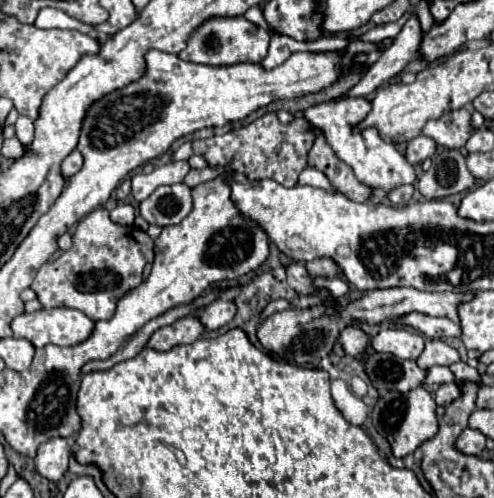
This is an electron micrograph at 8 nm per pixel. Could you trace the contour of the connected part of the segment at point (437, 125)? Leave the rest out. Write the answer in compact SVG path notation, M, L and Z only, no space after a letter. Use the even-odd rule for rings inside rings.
M459 108L459 110L443 112L443 116L437 120L429 120L423 126L421 134L433 138L441 146L461 148L461 146L465 146L471 132L473 132L471 112L467 108Z

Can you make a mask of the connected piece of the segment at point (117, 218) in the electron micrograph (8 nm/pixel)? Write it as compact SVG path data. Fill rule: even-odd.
M117 204L111 210L111 220L117 222L117 224L121 224L121 226L131 226L133 218L135 218L135 212L133 212L131 204Z

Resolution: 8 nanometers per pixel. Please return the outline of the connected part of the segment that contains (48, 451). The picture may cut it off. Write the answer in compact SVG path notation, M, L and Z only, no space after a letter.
M51 438L49 442L41 444L35 456L35 468L37 472L51 480L57 482L65 472L67 472L67 462L73 454L75 438Z

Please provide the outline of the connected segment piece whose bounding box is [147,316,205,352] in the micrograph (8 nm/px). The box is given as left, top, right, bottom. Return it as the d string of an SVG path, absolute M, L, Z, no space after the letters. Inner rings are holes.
M185 316L185 318L179 318L177 322L173 322L171 326L165 326L165 328L159 328L157 332L153 332L153 336L147 342L147 348L167 352L173 346L195 342L203 334L203 330L205 328L201 326L201 322L197 322L197 318Z

